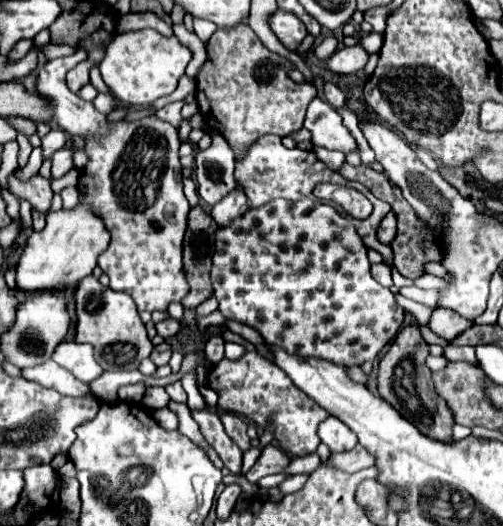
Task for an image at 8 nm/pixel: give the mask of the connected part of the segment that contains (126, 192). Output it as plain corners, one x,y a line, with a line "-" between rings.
74,52
72,56
56,58
46,62
36,72
36,94
52,104
52,124
62,128
70,134
88,134
86,150
88,150
88,164
82,168
78,176
78,204
86,204
92,208
94,214
104,222
106,230
110,232
108,248
98,256
98,266
110,276
110,288
116,292
126,292
134,298
138,312
166,312
172,302
182,302
190,292
186,272
182,266
182,240
188,226
188,200
182,192
182,164
178,158
178,130
156,118
148,116
138,122
114,122
108,124
104,114
100,114
92,102
80,100
72,94
66,86
66,72
82,62
86,54

